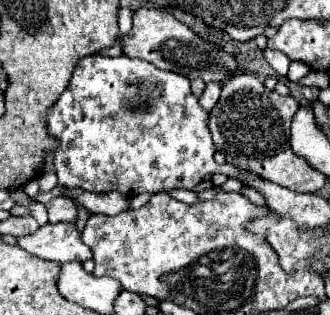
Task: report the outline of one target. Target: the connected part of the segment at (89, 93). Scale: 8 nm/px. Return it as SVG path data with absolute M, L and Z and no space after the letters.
M88 55L82 57L72 73L72 79L66 91L60 95L52 111L48 113L48 131L60 141L58 151L54 153L54 167L58 175L58 187L54 191L40 193L32 198L47 204L60 195L62 187L80 187L94 193L118 191L130 195L154 195L170 189L196 189L212 173L221 173L228 178L238 178L246 170L225 163L220 166L214 161L216 147L208 131L208 113L202 109L198 99L190 91L190 81L184 75L162 71L144 59L132 57L104 57Z

